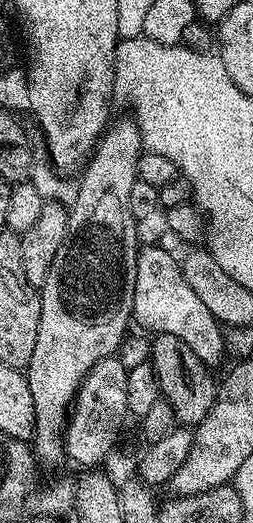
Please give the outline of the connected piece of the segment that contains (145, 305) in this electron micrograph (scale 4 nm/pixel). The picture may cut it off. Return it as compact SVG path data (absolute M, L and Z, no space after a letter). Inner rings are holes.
M145 247L139 251L139 282L133 289L133 319L141 327L153 331L154 336L170 335L179 337L187 345L191 345L191 353L199 357L211 369L227 355L227 335L222 324L199 301L199 293L191 289L185 279L182 264L165 247Z

